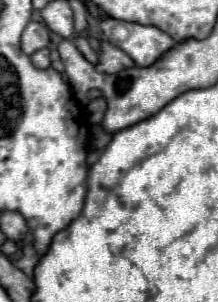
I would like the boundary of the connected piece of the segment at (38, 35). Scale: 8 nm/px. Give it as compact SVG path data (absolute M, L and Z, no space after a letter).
M32 21L32 23L28 23L28 27L24 29L20 43L22 43L22 51L24 51L26 55L32 55L32 53L48 47L48 43L50 43L50 31L48 31L48 27L46 27L44 23Z

